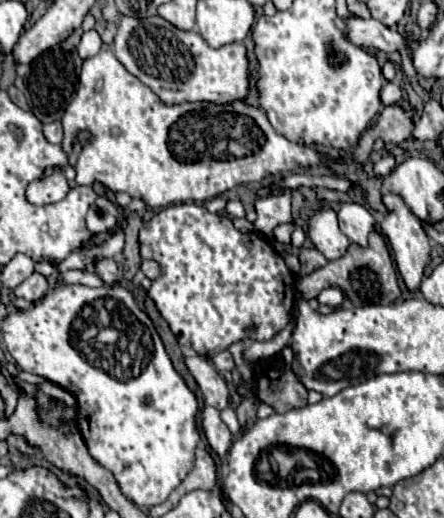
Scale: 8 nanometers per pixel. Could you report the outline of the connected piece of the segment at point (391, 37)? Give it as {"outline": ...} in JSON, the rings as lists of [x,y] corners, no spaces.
{"outline":[[[375,18],[347,20],[347,28],[349,28],[349,38],[353,42],[357,42],[357,46],[361,46],[361,48],[375,48],[375,50],[383,50],[383,52],[395,52],[395,50],[399,50],[407,44],[405,34],[399,34],[397,30],[387,28],[385,24],[377,22]]]}

